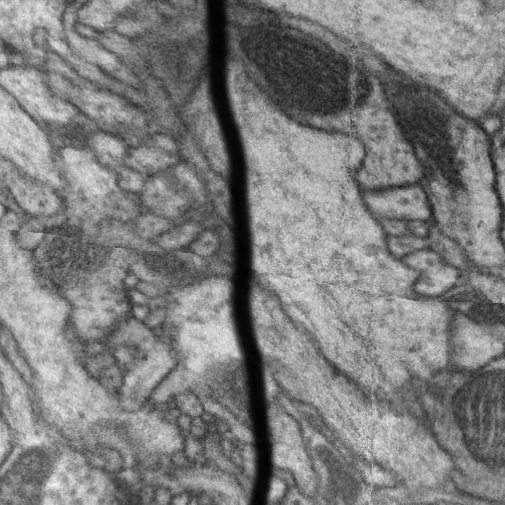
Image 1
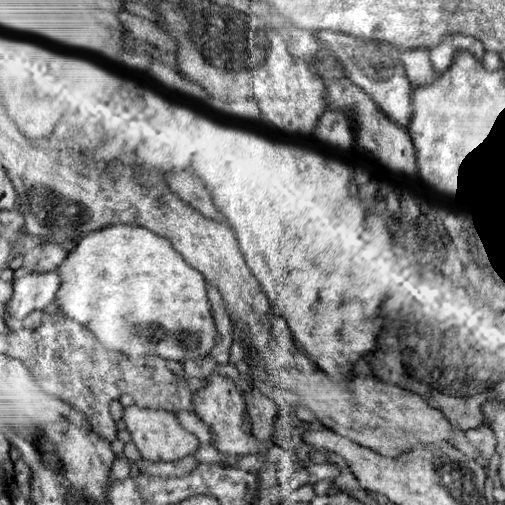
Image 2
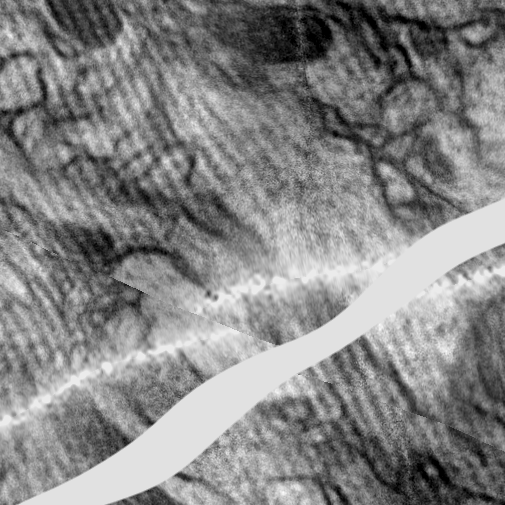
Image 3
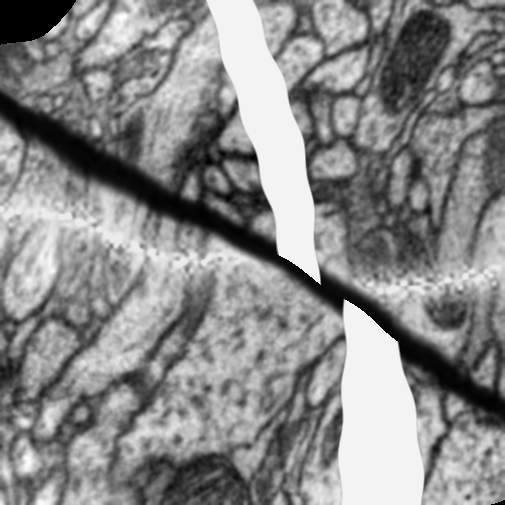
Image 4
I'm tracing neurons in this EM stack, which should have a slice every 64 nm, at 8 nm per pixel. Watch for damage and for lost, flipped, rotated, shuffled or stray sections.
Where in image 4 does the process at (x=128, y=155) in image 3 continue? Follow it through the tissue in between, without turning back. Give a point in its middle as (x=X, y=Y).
(x=244, y=174)

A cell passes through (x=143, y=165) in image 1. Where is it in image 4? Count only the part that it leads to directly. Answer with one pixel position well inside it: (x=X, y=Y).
(x=346, y=113)

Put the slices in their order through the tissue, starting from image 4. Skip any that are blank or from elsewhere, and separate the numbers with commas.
4, 3, 2, 1

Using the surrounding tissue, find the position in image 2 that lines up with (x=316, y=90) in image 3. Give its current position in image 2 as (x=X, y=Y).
(x=263, y=107)

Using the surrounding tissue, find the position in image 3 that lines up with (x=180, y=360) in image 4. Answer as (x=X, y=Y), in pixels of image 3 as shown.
(x=369, y=345)

